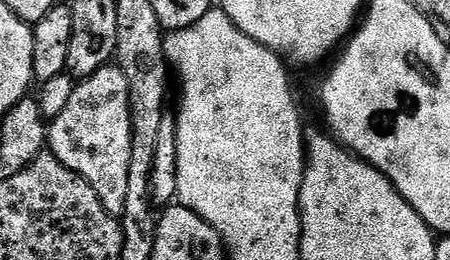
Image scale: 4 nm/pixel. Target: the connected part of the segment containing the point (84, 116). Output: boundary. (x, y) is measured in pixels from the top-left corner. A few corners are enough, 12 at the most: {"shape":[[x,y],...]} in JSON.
{"shape":[[101,67],[48,127],[48,151],[121,217],[128,77]]}

